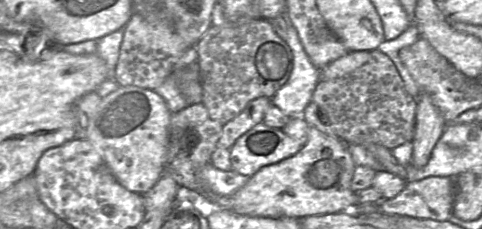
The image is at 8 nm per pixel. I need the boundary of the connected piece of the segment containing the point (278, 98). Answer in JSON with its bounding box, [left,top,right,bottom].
[271,17,321,116]

